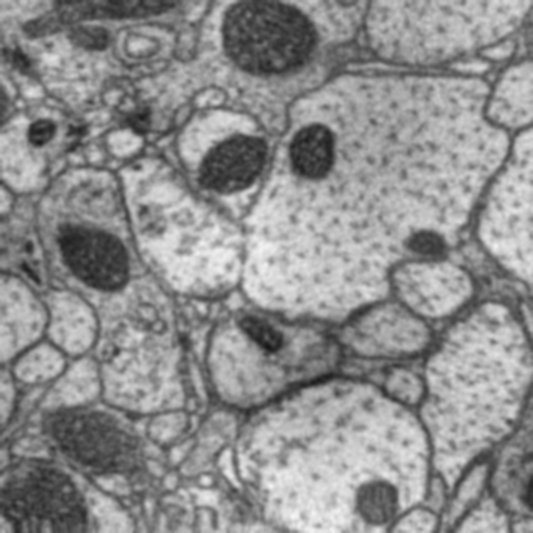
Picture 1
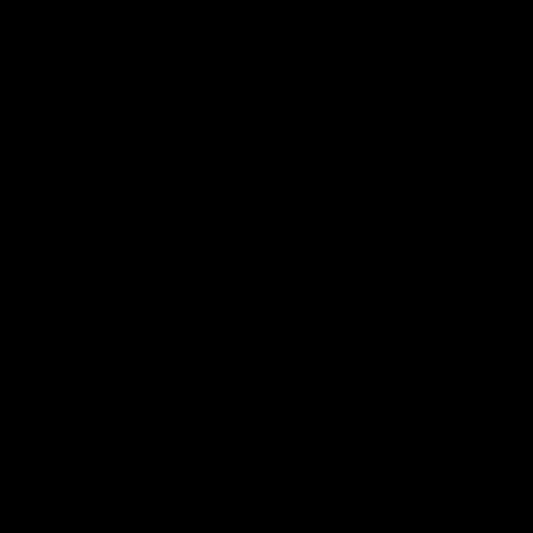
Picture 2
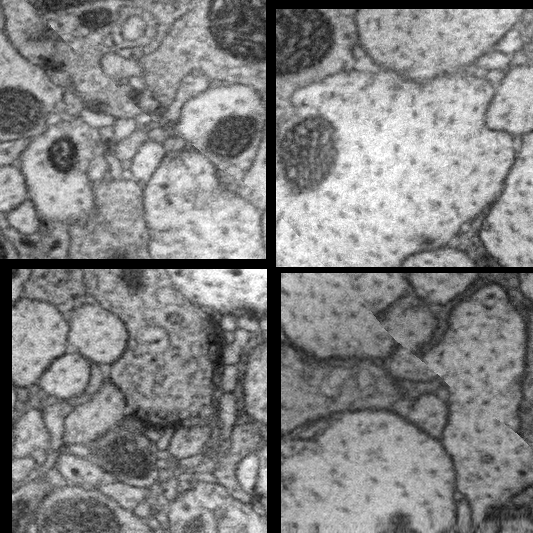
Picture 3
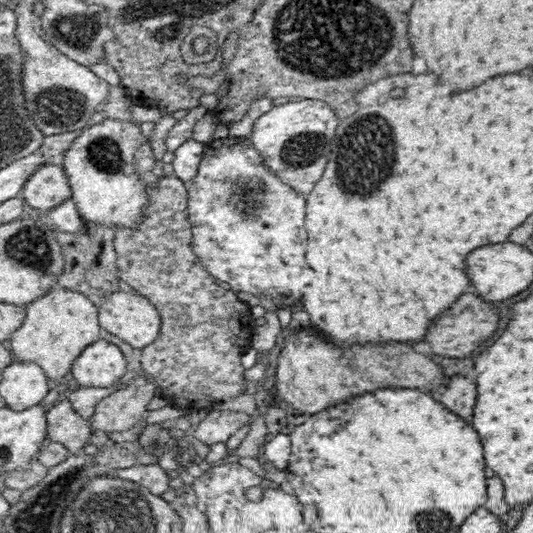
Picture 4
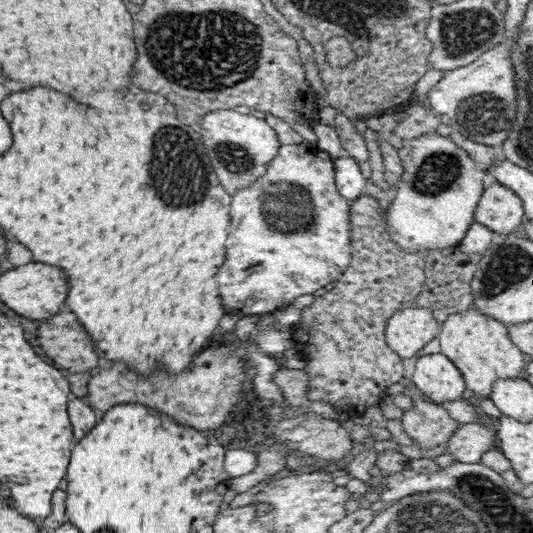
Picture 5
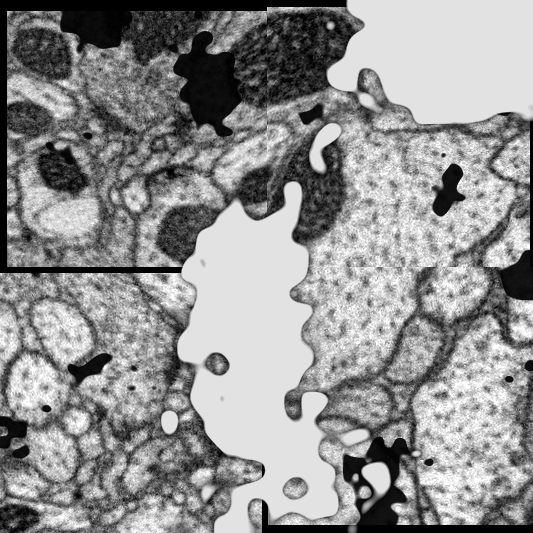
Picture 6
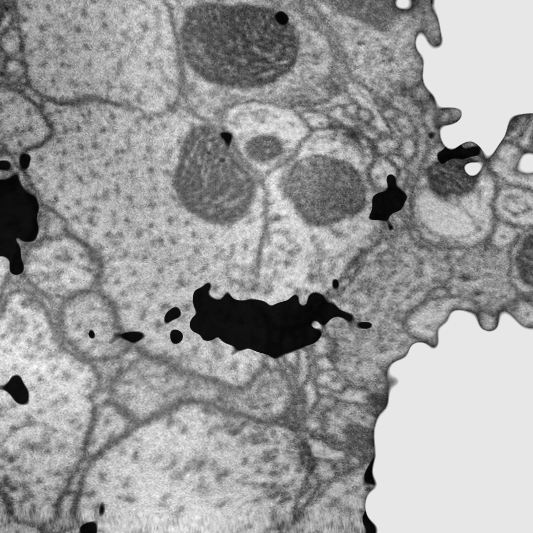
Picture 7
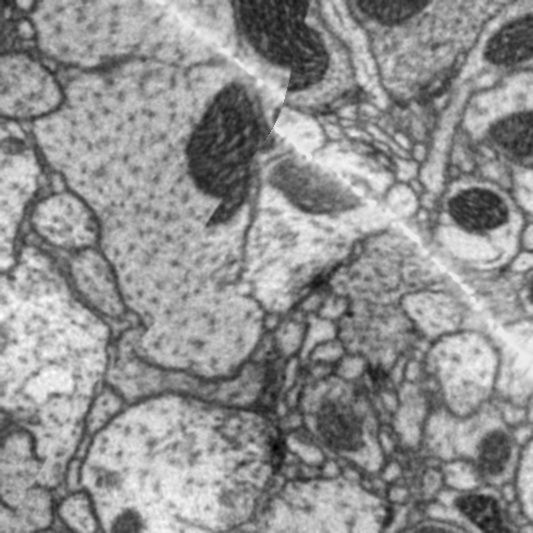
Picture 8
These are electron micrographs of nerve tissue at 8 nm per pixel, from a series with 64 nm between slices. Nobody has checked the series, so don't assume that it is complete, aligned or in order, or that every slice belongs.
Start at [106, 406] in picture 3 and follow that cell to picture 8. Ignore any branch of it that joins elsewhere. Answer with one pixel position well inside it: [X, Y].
[484, 439]

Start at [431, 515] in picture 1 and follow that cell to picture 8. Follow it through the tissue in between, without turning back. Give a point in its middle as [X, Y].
[75, 511]

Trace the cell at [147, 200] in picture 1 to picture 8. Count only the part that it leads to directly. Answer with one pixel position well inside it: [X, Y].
[319, 199]

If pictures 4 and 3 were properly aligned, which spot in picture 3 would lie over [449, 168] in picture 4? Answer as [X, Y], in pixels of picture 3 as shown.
[393, 170]

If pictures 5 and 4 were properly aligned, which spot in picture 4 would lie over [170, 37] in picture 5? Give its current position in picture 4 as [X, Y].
[367, 24]

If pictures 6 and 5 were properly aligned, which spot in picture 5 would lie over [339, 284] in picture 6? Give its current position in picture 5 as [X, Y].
[140, 274]

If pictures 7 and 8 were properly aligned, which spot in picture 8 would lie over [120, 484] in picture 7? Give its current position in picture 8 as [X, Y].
[118, 450]

